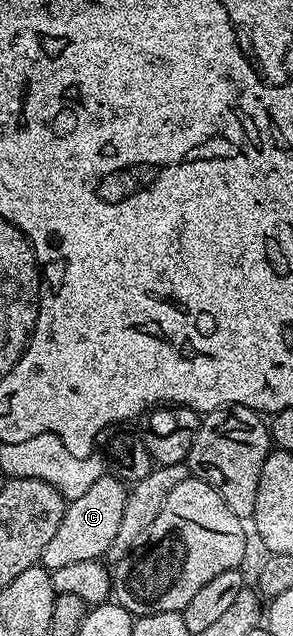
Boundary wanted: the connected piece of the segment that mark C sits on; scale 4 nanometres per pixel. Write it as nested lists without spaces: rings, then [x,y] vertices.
[[[115,475],[97,476],[94,483],[78,499],[67,502],[62,523],[58,523],[58,531],[50,543],[46,543],[46,551],[42,551],[40,564],[51,571],[58,567],[67,567],[69,563],[86,563],[103,558],[108,552],[110,543],[114,543],[114,535],[118,535],[118,527],[122,523],[122,511],[126,511],[128,489],[125,482]]]

